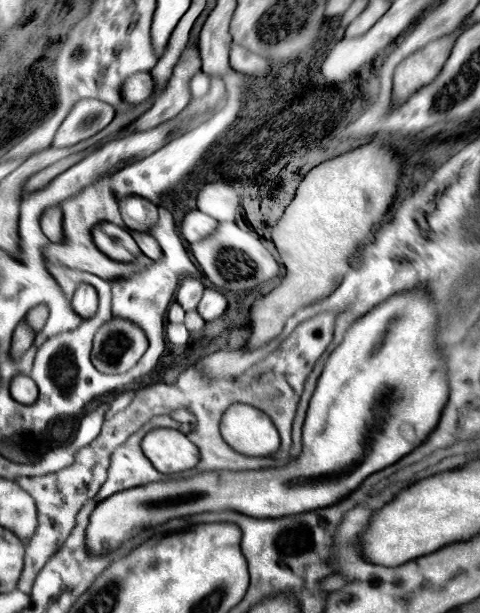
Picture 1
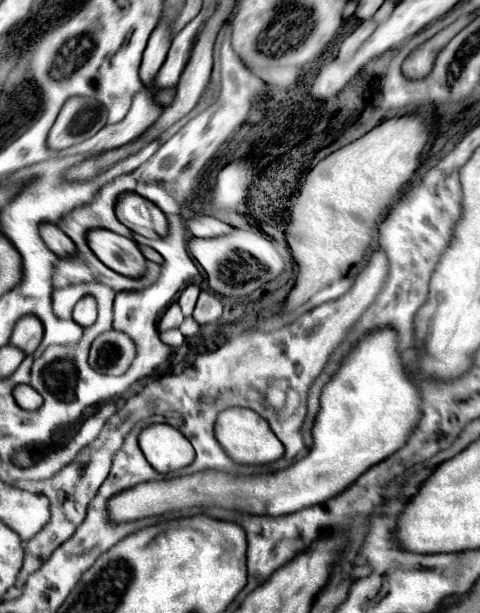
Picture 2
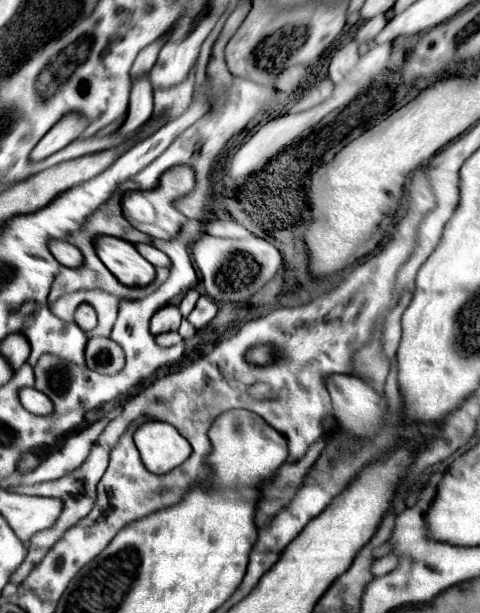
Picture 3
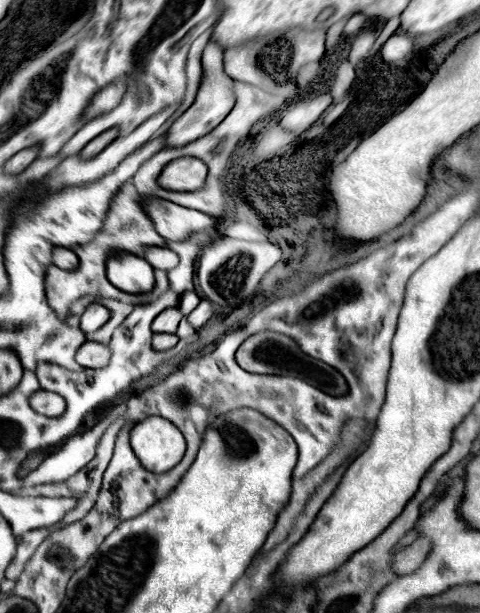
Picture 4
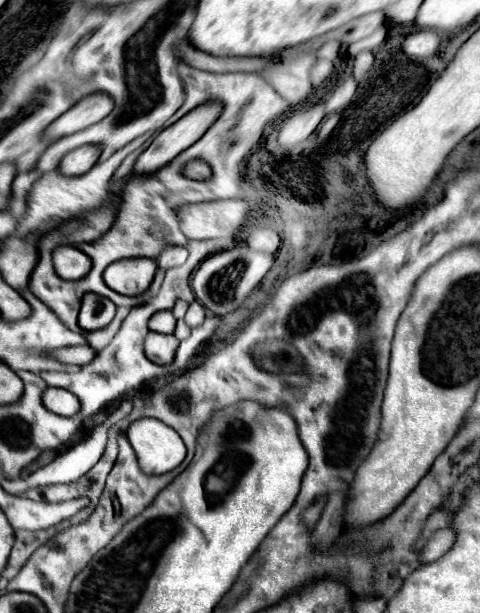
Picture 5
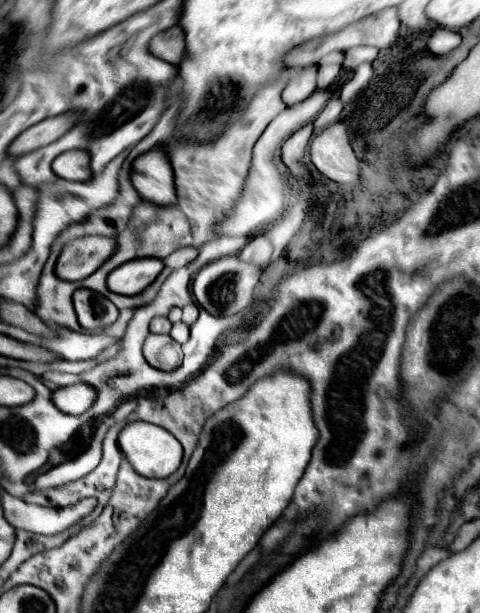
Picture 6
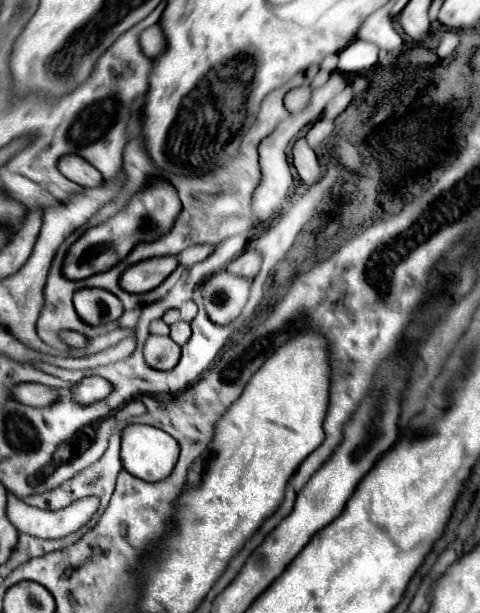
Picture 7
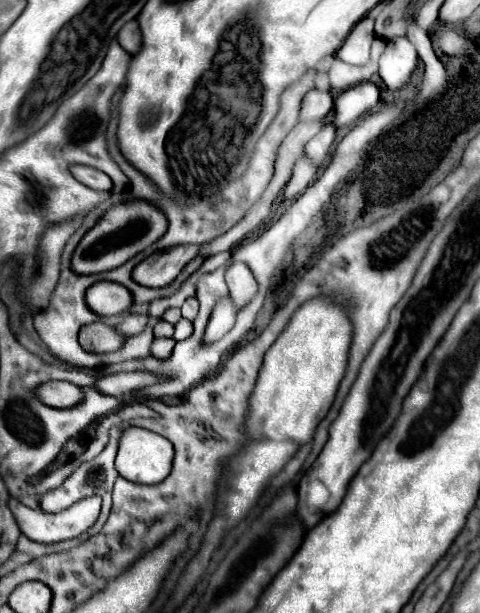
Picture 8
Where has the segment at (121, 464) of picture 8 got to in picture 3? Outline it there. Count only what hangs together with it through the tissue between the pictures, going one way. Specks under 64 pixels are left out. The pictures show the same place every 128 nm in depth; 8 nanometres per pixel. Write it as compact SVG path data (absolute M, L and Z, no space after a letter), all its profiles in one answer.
M146 422L134 432L134 444L142 462L154 474L166 474L180 466L192 452L190 444L172 424Z

